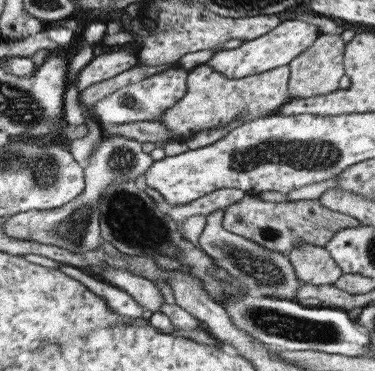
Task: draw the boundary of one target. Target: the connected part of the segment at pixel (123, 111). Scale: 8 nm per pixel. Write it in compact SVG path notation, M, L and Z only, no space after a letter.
M169 67L151 77L123 86L100 99L93 108L100 125L121 125L135 121L155 121L174 103L177 103L187 91L186 79L188 72L181 67Z

